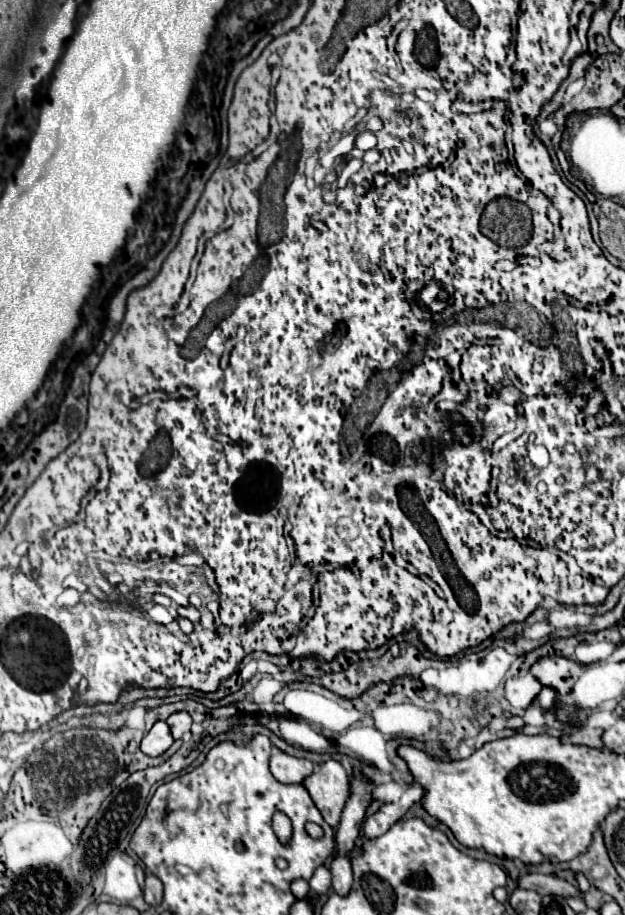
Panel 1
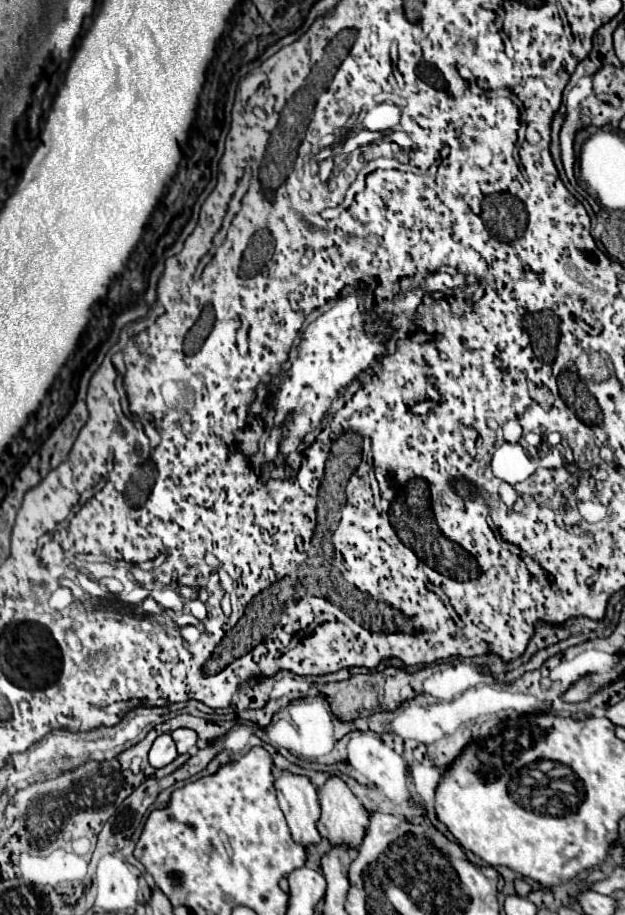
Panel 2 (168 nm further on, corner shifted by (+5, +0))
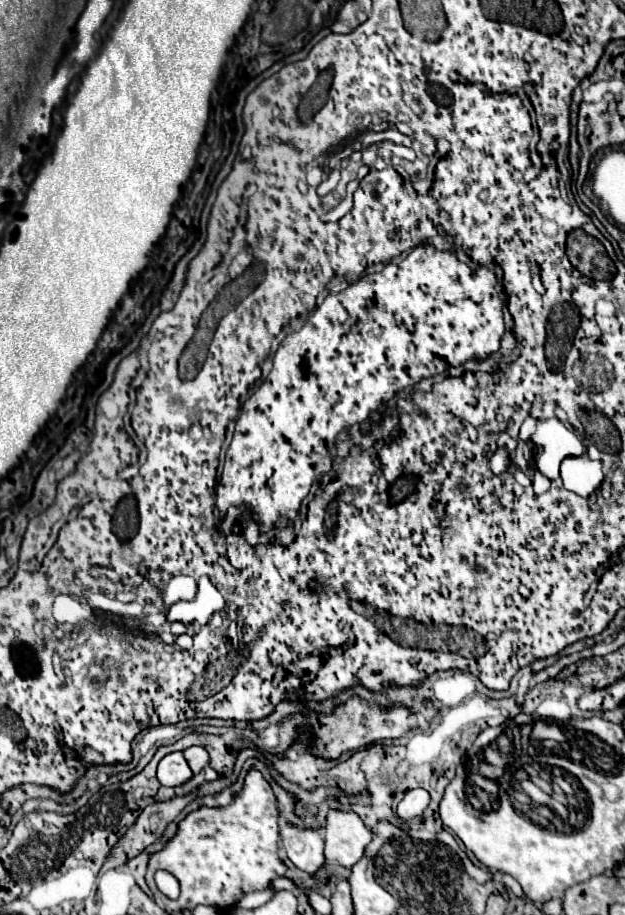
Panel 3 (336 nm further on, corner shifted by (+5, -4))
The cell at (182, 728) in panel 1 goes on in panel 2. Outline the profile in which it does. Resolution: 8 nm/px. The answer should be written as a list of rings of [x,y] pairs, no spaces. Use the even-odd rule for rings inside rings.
[[[181,728],[181,730],[173,730],[171,736],[173,736],[175,744],[177,744],[177,752],[179,754],[187,754],[197,744],[197,732],[195,730]]]

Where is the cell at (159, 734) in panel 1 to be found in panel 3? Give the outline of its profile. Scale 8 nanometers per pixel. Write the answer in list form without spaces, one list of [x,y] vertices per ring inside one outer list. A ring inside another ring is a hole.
[[[171,752],[171,754],[163,756],[161,762],[159,762],[159,766],[157,766],[157,778],[159,778],[159,782],[163,786],[183,784],[191,776],[193,776],[193,772],[187,766],[187,762],[183,760],[181,752]]]

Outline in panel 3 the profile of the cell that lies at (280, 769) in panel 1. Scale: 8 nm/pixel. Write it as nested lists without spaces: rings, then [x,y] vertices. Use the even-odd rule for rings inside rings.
[[[281,824],[281,840],[289,860],[303,872],[315,874],[323,864],[323,830],[321,828],[299,828],[295,824]]]

